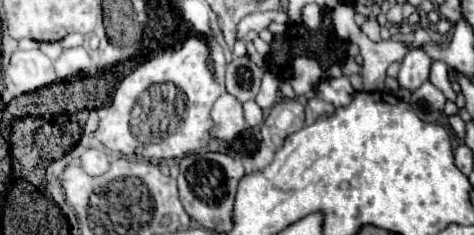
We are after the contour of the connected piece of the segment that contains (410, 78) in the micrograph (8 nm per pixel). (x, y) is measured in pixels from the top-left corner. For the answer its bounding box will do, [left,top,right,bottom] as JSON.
[398,48,432,92]

